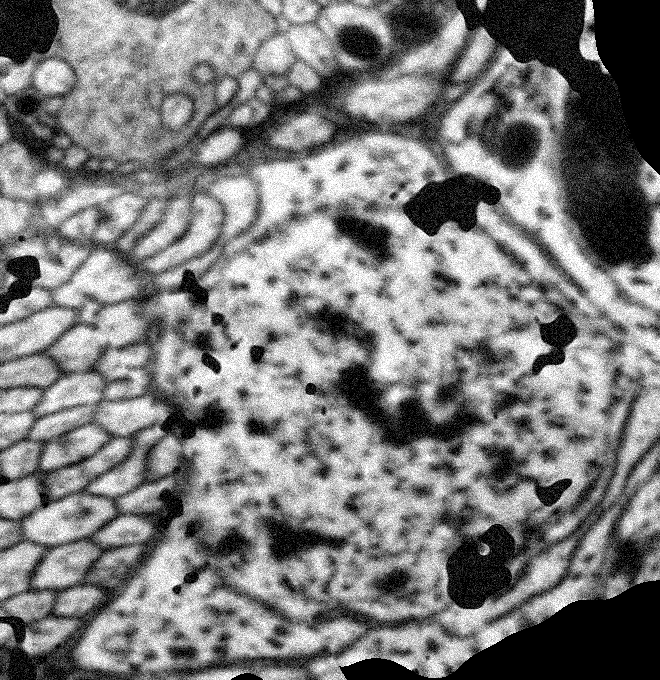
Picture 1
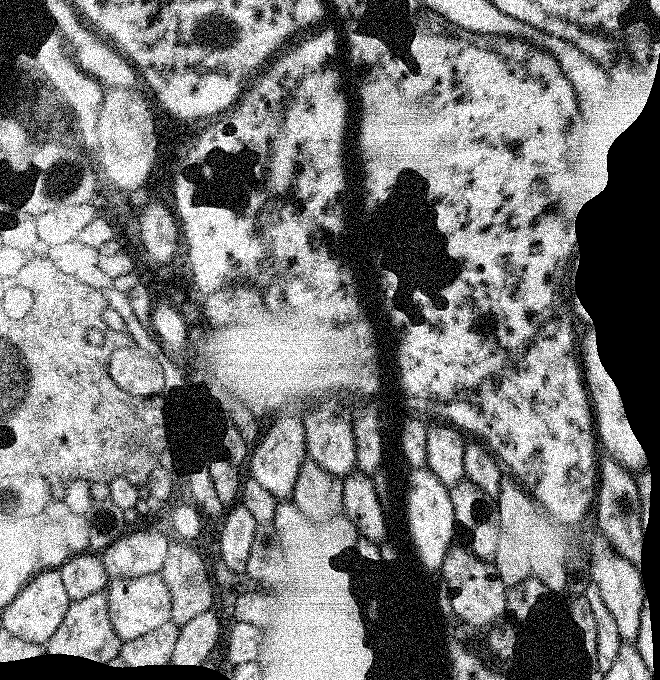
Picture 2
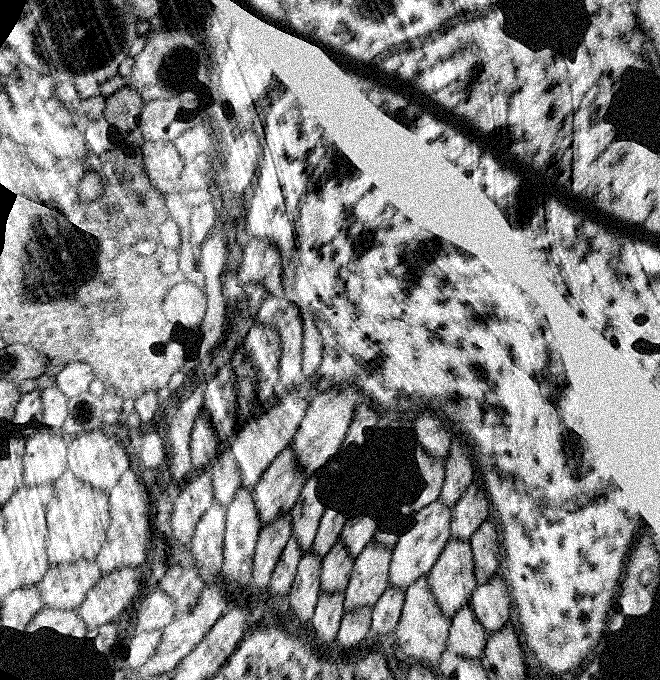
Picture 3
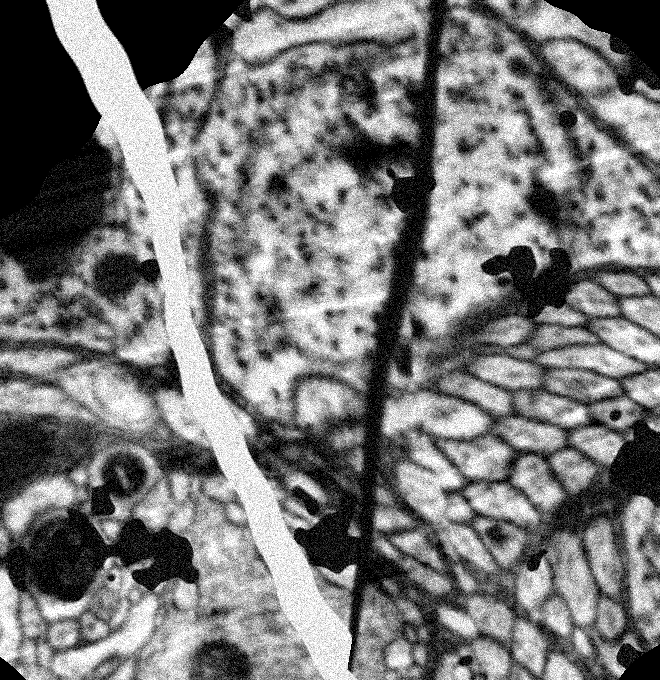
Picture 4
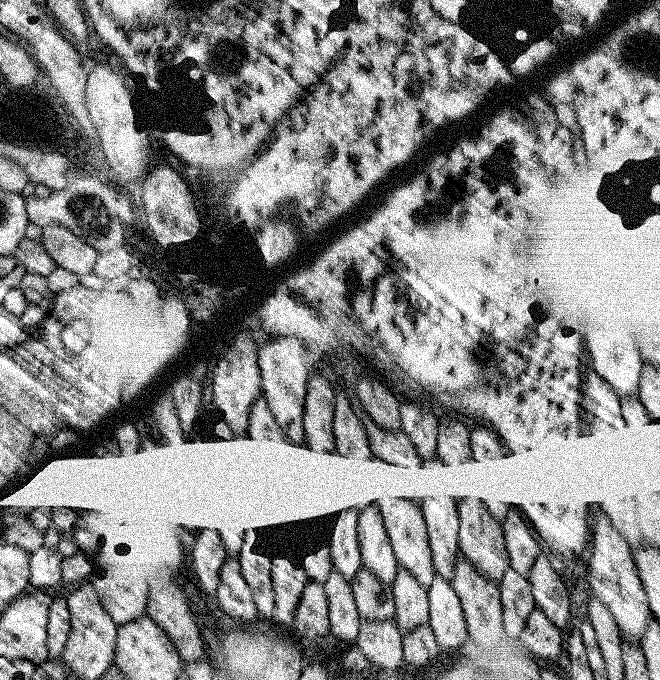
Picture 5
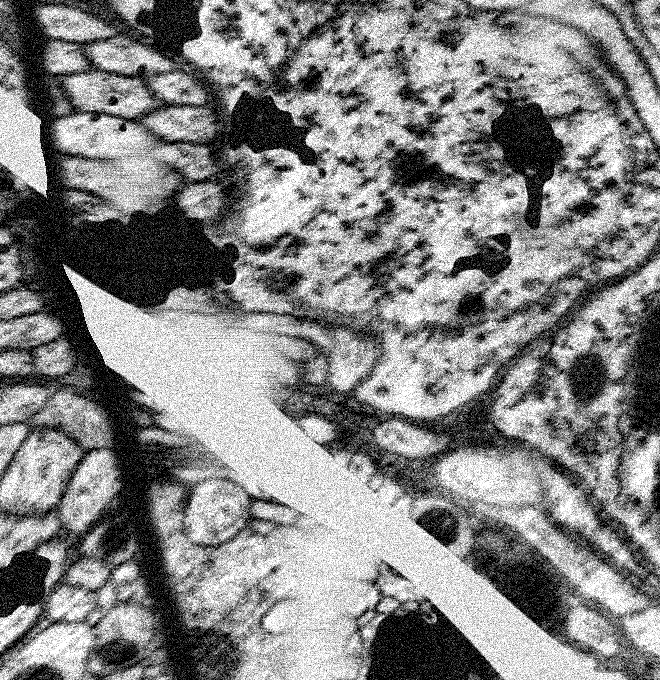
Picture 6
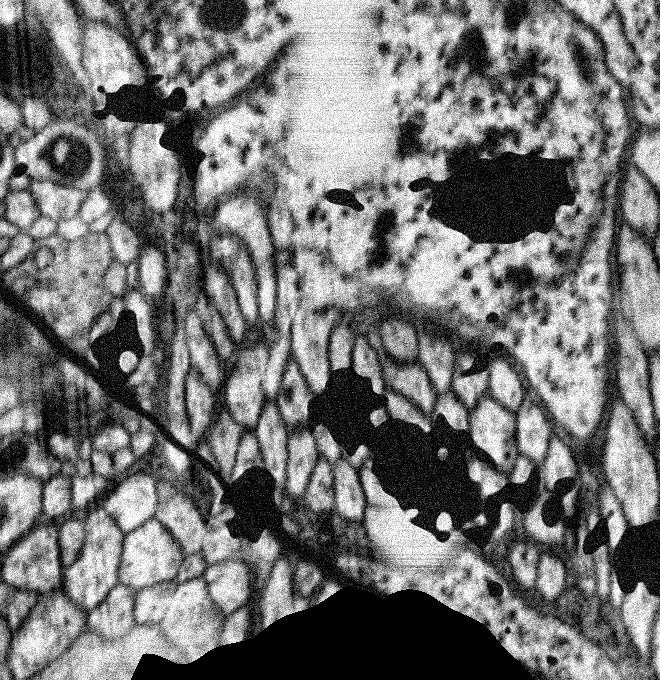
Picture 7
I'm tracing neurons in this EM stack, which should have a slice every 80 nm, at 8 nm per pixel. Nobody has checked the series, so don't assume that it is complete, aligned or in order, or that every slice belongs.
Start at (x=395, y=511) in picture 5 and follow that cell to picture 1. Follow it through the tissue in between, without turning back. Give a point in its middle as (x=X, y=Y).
(x=61, y=483)

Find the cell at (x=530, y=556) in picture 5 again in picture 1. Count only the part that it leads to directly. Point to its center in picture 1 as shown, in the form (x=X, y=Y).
(x=75, y=601)

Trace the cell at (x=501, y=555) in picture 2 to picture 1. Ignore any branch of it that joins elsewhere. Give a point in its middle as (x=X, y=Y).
(x=30, y=606)

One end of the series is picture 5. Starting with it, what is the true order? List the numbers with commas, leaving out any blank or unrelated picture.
5, 7, 4, 6, 2, 3, 1

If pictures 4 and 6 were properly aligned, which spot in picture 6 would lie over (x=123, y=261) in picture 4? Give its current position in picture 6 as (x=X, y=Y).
(x=594, y=354)

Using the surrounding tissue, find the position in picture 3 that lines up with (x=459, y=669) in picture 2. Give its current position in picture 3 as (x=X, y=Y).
(x=380, y=679)

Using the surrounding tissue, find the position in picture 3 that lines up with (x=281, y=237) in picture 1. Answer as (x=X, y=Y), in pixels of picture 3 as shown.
(x=297, y=244)

